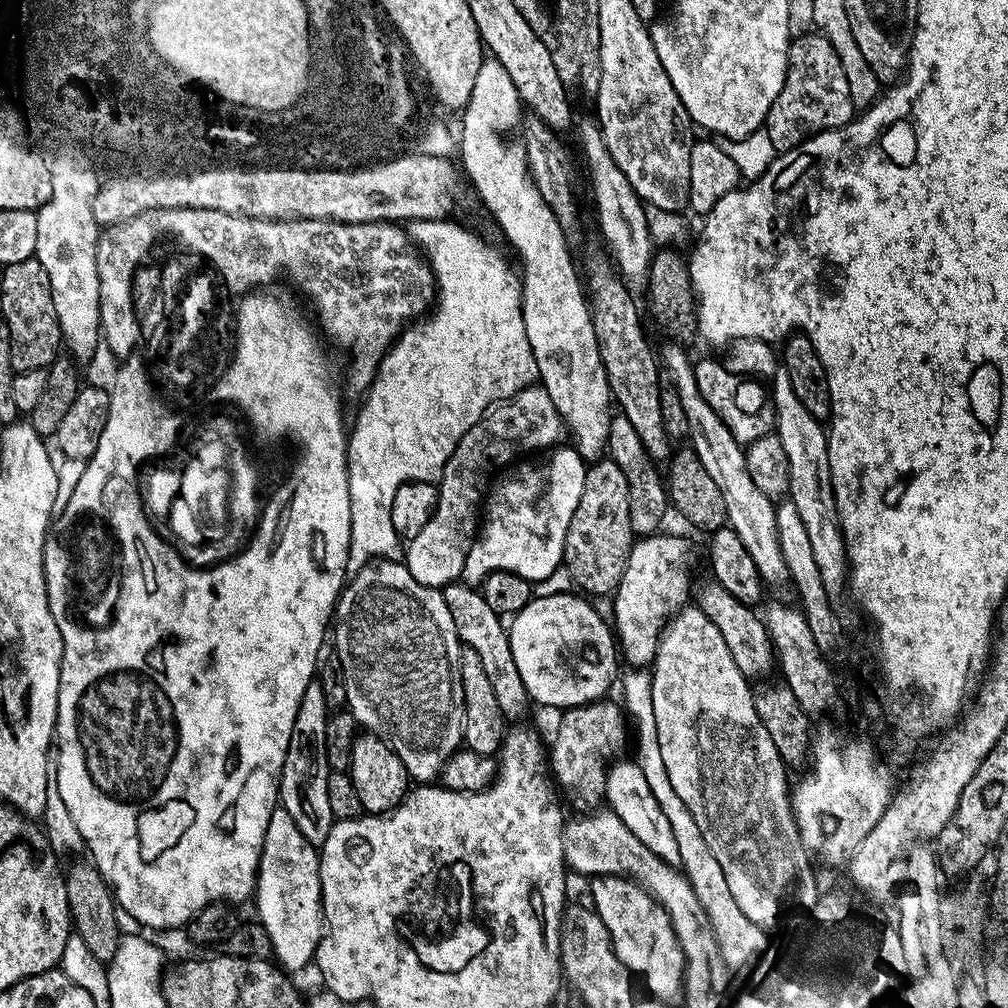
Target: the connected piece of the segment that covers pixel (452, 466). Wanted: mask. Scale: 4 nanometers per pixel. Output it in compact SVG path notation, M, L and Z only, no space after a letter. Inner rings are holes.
M539 383L523 388L518 395L497 403L485 412L458 442L454 454L450 454L442 478L438 481L436 509L430 522L426 522L426 526L422 526L422 530L407 541L402 560L410 574L414 574L422 586L441 590L448 584L457 583L464 575L466 554L470 554L470 546L478 535L482 501L494 474L525 454L536 454L559 445L563 436L565 439L564 419L550 400L550 394L546 394Z

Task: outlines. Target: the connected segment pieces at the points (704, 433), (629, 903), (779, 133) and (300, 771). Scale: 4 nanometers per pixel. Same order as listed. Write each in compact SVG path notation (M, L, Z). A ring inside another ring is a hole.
M668 342L662 352L662 368L667 375L672 377L674 386L678 390L678 396L682 398L682 410L686 410L686 422L690 422L690 447L698 454L702 466L706 466L706 471L710 473L710 478L718 482L718 490L722 490L722 498L726 498L726 514L728 524L736 533L738 538L746 545L746 550L750 550L750 558L754 558L754 566L758 566L760 577L765 585L789 583L786 562L782 556L782 550L778 546L778 530L776 529L776 504L754 486L750 478L750 470L746 470L745 449L740 448L736 441L736 432L722 422L722 418L702 398L698 390L696 381L696 369L693 361L688 361L688 356L683 352L681 345L676 342Z
M605 874L593 879L591 884L593 900L591 903L594 905L594 911L602 918L602 922L606 922L606 930L612 939L612 949L616 951L618 959L633 977L641 976L644 979L645 986L649 988L647 991L653 997L663 1002L679 1001L684 986L684 955L672 929L671 916L666 914L664 907L649 892L645 892L635 879L625 878L620 874Z
M819 34L800 36L788 46L788 73L784 79L778 98L774 98L774 106L770 106L766 121L766 131L770 134L770 142L774 142L777 153L783 154L797 148L804 140L817 136L819 132L829 132L832 128L842 128L854 118L850 86L846 86L846 70L842 70L842 62L838 54L834 54L834 46L826 37Z
M318 682L306 686L306 694L302 694L302 702L294 718L294 730L290 730L290 746L286 746L286 758L278 781L279 803L290 814L290 818L294 818L294 826L298 826L300 833L317 846L323 844L334 823L330 797L326 791L330 769L324 749L329 715L322 686Z

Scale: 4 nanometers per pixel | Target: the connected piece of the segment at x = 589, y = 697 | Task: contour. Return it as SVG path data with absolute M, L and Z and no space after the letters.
M556 592L553 596L533 595L529 604L507 625L510 650L514 654L514 666L522 674L529 697L548 708L565 710L589 704L607 697L608 683L616 672L618 644L611 627L596 613L593 605L583 595L571 596L568 592Z

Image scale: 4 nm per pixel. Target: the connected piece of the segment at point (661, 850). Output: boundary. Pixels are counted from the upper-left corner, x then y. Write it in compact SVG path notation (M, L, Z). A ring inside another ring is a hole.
M632 758L622 759L617 759L607 769L604 794L607 807L614 814L618 814L618 818L622 818L630 834L634 834L634 838L638 838L638 842L642 842L646 850L658 854L658 858L662 858L668 864L679 865L678 841L674 838L670 818L662 814L662 806L658 806L658 798L654 798L654 790L650 790L650 786L646 783L646 774L642 774L640 765Z

